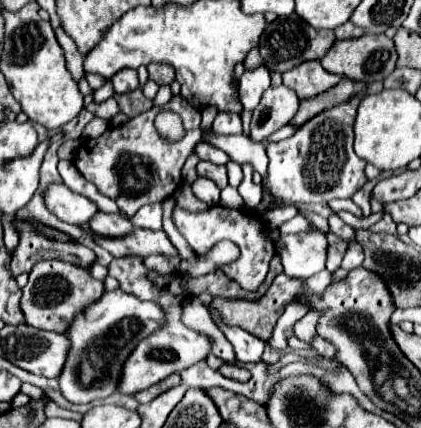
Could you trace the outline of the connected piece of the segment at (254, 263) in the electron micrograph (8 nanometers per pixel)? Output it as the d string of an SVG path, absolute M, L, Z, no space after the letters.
M220 204L218 206L210 206L204 212L188 212L188 210L182 210L180 206L174 206L172 220L174 220L176 228L180 230L180 234L196 250L196 254L206 254L220 240L232 240L240 248L240 256L238 256L238 260L222 266L222 270L224 270L224 274L230 280L240 282L242 288L256 290L262 284L262 280L266 278L266 274L268 274L268 262L274 256L276 248L266 238L262 220L258 220L254 214L244 214L242 210L224 208Z

